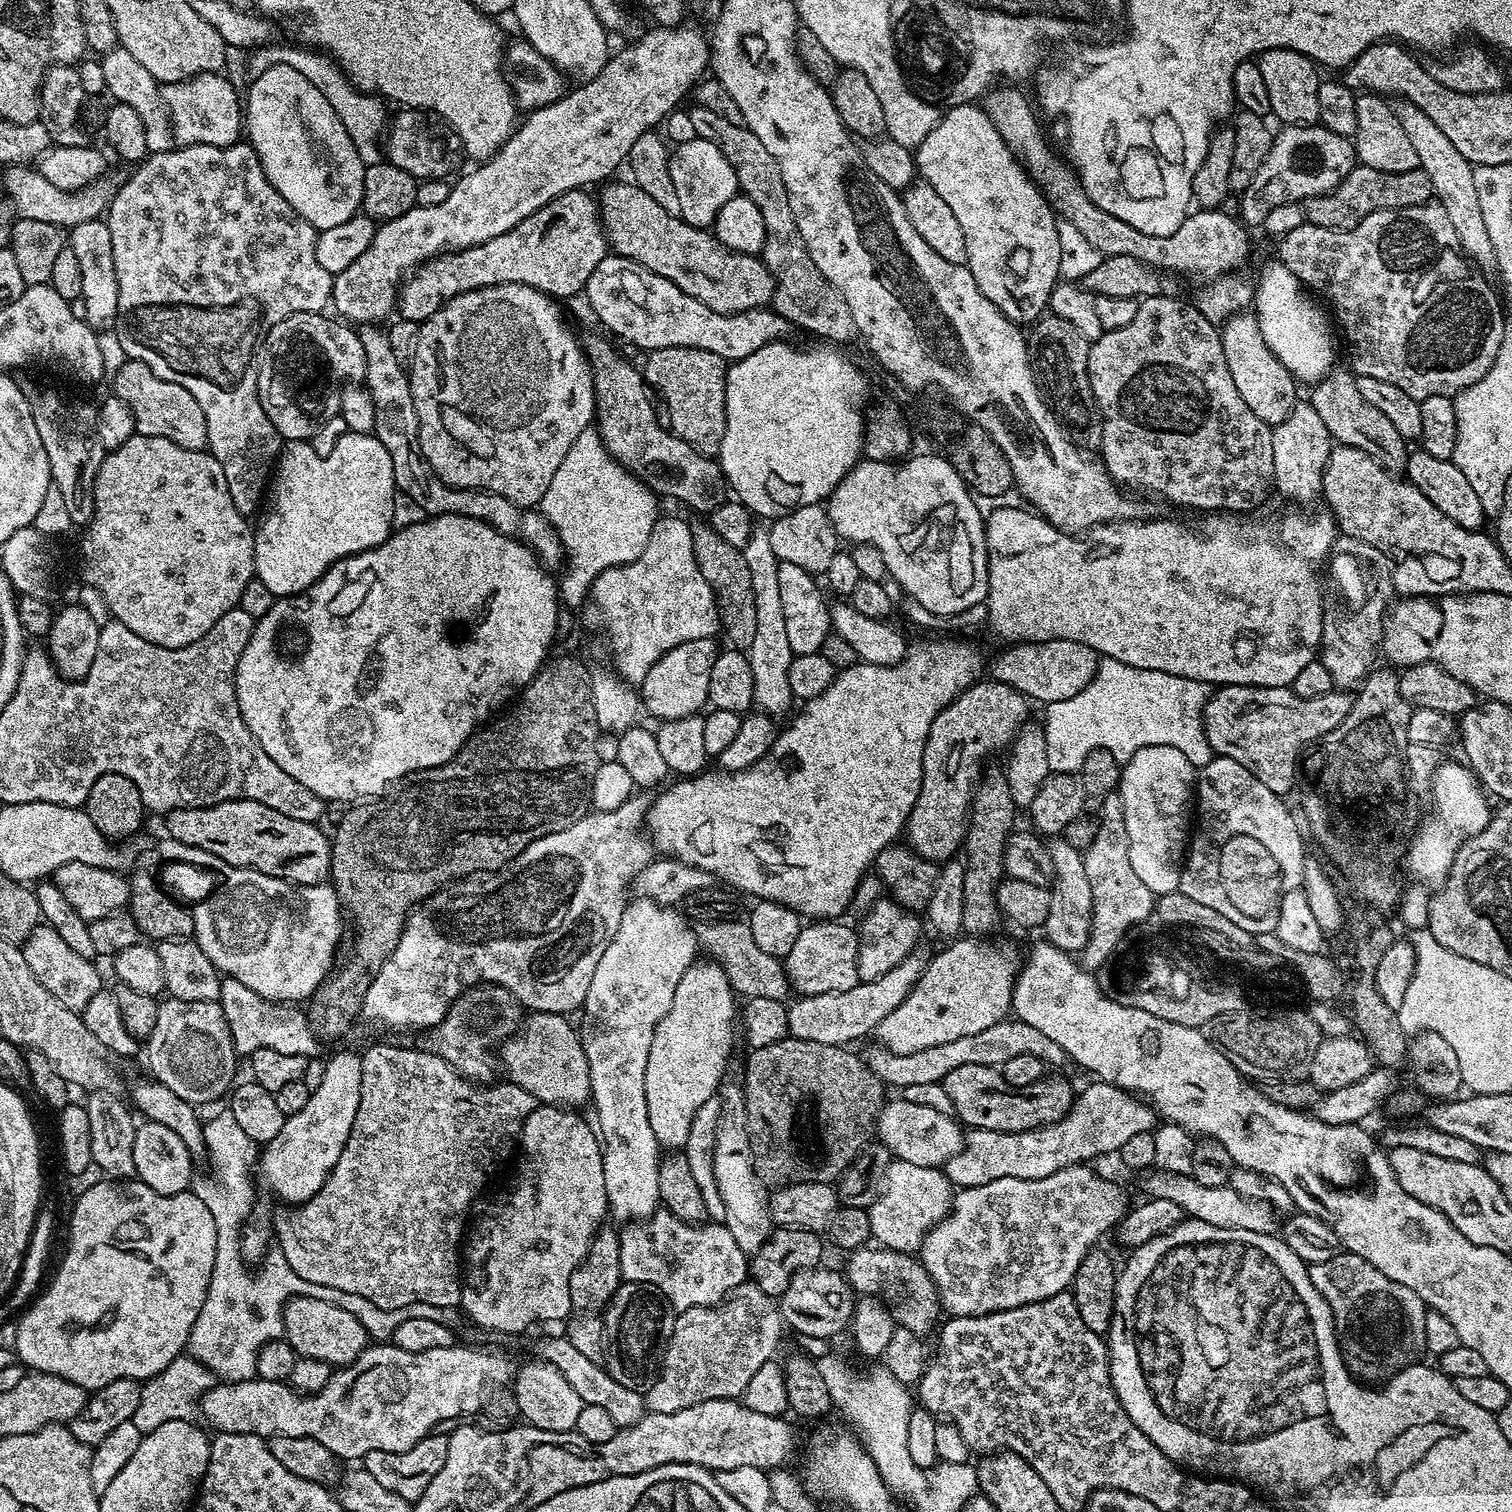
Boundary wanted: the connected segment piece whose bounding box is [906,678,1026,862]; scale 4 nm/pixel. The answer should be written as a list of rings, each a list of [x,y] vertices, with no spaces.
[[[991,678],[981,679],[979,682],[971,684],[961,696],[946,705],[934,718],[930,726],[930,734],[926,742],[924,751],[924,765],[922,766],[922,784],[920,792],[917,794],[916,801],[908,814],[906,823],[907,843],[913,852],[925,860],[933,862],[945,862],[953,859],[961,851],[965,843],[966,821],[969,819],[970,793],[977,783],[976,764],[972,760],[963,760],[960,756],[955,756],[959,748],[976,748],[980,756],[987,752],[992,752],[995,748],[1011,745],[1015,740],[1017,732],[1022,727],[1020,721],[1020,707],[1026,704],[1025,697],[1021,696],[1016,689],[1009,684],[1000,684]]]

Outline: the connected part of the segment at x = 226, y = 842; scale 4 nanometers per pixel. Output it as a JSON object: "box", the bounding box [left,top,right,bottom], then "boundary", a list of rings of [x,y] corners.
{"box":[167,800,332,884],"boundary":[[[231,800],[205,808],[174,808],[167,813],[168,832],[173,841],[188,844],[198,850],[206,850],[218,858],[222,858],[230,868],[249,868],[262,874],[270,874],[290,884],[322,884],[329,879],[332,871],[332,849],[329,841],[324,841],[324,832],[316,824],[307,824],[294,818],[286,818],[286,814],[278,814],[278,810],[270,810],[270,806],[262,806],[262,802],[253,800]]]}

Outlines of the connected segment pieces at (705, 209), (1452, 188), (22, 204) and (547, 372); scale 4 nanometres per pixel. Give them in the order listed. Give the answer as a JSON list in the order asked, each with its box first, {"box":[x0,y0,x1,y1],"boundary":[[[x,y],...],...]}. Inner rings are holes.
[{"box":[668,138,737,229],"boundary":[[[697,138],[675,145],[668,158],[668,169],[674,182],[672,193],[676,195],[675,207],[678,209],[678,215],[692,228],[707,229],[716,219],[722,205],[737,195],[735,170],[730,166],[730,162],[726,162],[722,150],[718,150],[718,146],[714,146],[714,142],[709,140]]]},{"box":[1408,122,1493,261],"boundary":[[[1430,122],[1430,126],[1426,126],[1426,136],[1422,132],[1424,130],[1414,126],[1414,130],[1408,137],[1410,142],[1414,142],[1414,150],[1420,159],[1419,167],[1428,175],[1431,189],[1434,192],[1436,190],[1437,196],[1435,197],[1446,210],[1446,214],[1450,218],[1450,226],[1460,239],[1460,248],[1473,261],[1491,261],[1493,254],[1490,235],[1487,234],[1486,224],[1482,220],[1477,189],[1474,187],[1474,174],[1472,173],[1474,165],[1466,158],[1462,158],[1462,154],[1458,154],[1458,150],[1454,150],[1454,142],[1450,142],[1450,138],[1446,138],[1446,134],[1442,134],[1442,130],[1438,130],[1438,126],[1434,126],[1434,122]]]},{"box":[4,166,106,226],"boundary":[[[8,166],[4,172],[4,192],[8,200],[23,221],[33,220],[35,224],[45,226],[71,226],[81,224],[84,220],[95,220],[105,211],[106,196],[100,188],[89,187],[88,200],[79,196],[79,191],[69,190],[61,186],[55,180],[48,179],[45,173],[32,166]],[[33,168],[33,169],[32,169]],[[92,188],[92,189],[91,189]],[[65,224],[65,225],[64,225]]]},{"box":[407,284,597,505],"boundary":[[[491,284],[485,288],[472,288],[468,292],[447,297],[440,308],[430,314],[430,318],[419,321],[416,340],[412,345],[410,367],[407,369],[410,390],[414,398],[414,410],[420,423],[418,452],[428,459],[429,466],[446,483],[456,487],[453,489],[485,488],[486,491],[493,492],[496,496],[505,496],[516,504],[539,505],[550,486],[551,479],[554,478],[554,472],[561,466],[571,444],[593,423],[597,381],[594,379],[592,365],[585,349],[576,341],[575,334],[564,325],[564,320],[560,317],[560,308],[556,304],[559,303],[547,292],[532,288],[529,284]]]}]

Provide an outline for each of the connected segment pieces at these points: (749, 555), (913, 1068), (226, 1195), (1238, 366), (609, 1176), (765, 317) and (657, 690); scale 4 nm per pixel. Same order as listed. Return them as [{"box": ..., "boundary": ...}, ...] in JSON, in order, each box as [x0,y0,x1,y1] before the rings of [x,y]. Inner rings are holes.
[{"box":[742,531,794,713],"boundary":[[[753,531],[752,537],[742,549],[746,558],[746,570],[750,570],[750,582],[754,586],[754,610],[756,611],[756,629],[754,642],[746,655],[750,662],[750,670],[754,674],[755,707],[761,713],[784,712],[791,704],[794,697],[788,681],[788,670],[793,658],[790,638],[786,638],[786,620],[782,614],[782,592],[779,590],[777,559],[774,546],[770,546],[767,531]]]},{"box":[866,1018,1053,1090],"boundary":[[[1005,1018],[999,1024],[994,1024],[973,1036],[958,1038],[945,1044],[935,1044],[917,1052],[894,1053],[883,1046],[876,1046],[868,1056],[866,1068],[877,1081],[885,1080],[886,1083],[893,1084],[896,1090],[903,1090],[906,1086],[939,1084],[946,1074],[950,1074],[950,1070],[958,1066],[967,1064],[1000,1066],[1003,1060],[1012,1060],[1015,1056],[1026,1055],[1027,1052],[1032,1056],[1040,1056],[1043,1052],[1053,1051],[1053,1048],[1052,1040],[1034,1030],[1034,1026],[1023,1024],[1015,1018]]]},{"box":[190,1114,258,1232],"boundary":[[[230,1114],[216,1116],[210,1122],[208,1120],[204,1124],[204,1136],[207,1159],[211,1160],[216,1169],[210,1173],[211,1175],[204,1174],[193,1179],[190,1191],[198,1198],[202,1198],[202,1202],[206,1202],[206,1210],[212,1212],[214,1222],[220,1220],[216,1225],[216,1231],[221,1228],[235,1228],[240,1232],[245,1224],[236,1211],[240,1208],[240,1212],[244,1216],[248,1216],[252,1212],[252,1188],[249,1184],[252,1174],[251,1164],[252,1162],[254,1164],[258,1158],[257,1145],[246,1134],[246,1130],[242,1130],[242,1126],[238,1126],[238,1122],[234,1122],[234,1118]],[[218,1182],[224,1184],[224,1188],[216,1188]],[[204,1184],[208,1184],[208,1188],[204,1188]],[[212,1200],[220,1200],[220,1204],[212,1204]]]},{"box":[1220,310,1298,426],"boundary":[[[1240,310],[1229,315],[1223,323],[1220,341],[1224,347],[1230,374],[1238,386],[1238,394],[1242,394],[1242,398],[1246,401],[1246,406],[1250,406],[1250,410],[1254,410],[1254,414],[1258,414],[1258,418],[1262,418],[1262,422],[1266,422],[1270,426],[1278,425],[1284,421],[1292,413],[1292,405],[1297,401],[1296,387],[1298,384],[1266,346],[1255,315],[1248,310]]]},{"box":[578,898,698,1222],"boundary":[[[651,898],[643,899],[634,904],[629,903],[618,917],[620,925],[611,933],[598,962],[598,970],[594,970],[594,978],[590,978],[590,990],[586,990],[582,1005],[584,1025],[579,1025],[578,1028],[581,1044],[589,1060],[591,1101],[596,1102],[595,1123],[598,1125],[598,1136],[604,1153],[602,1170],[606,1174],[608,1211],[611,1219],[628,1220],[624,1222],[647,1221],[661,1203],[659,1166],[662,1149],[658,1138],[654,1138],[654,1129],[650,1127],[646,1110],[646,1058],[650,1056],[652,1041],[649,1031],[670,1010],[674,990],[678,990],[680,981],[685,979],[687,972],[684,971],[691,964],[696,948],[698,952],[697,933],[695,936],[687,928],[689,925],[679,911],[656,904]]]},{"box":[586,254,790,362],"boundary":[[[606,254],[590,274],[586,285],[592,312],[613,332],[636,348],[651,350],[686,346],[709,350],[726,362],[748,357],[762,346],[783,339],[790,324],[768,308],[737,313],[714,311],[674,282],[654,274],[625,256]]]},{"box":[640,637,720,720],"boundary":[[[715,637],[680,643],[668,651],[647,671],[640,685],[640,698],[646,709],[657,720],[677,720],[678,717],[691,716],[708,701],[709,672],[720,653]]]}]

